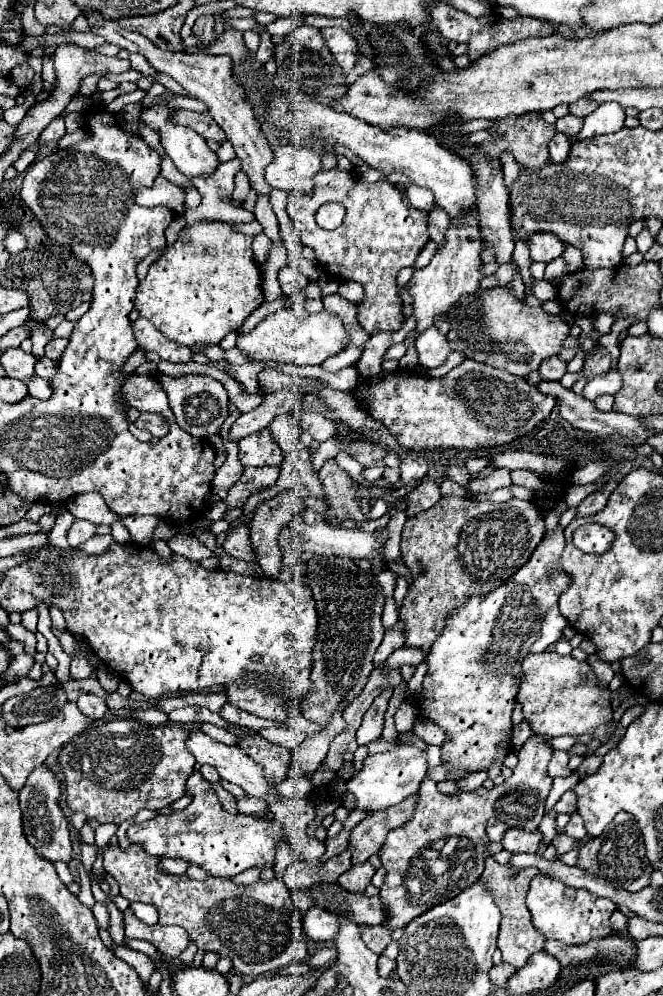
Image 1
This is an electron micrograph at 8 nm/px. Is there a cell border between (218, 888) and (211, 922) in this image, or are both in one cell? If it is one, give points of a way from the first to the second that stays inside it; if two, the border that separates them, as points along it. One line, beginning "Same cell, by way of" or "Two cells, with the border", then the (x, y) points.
Same cell, by way of (216, 905)

